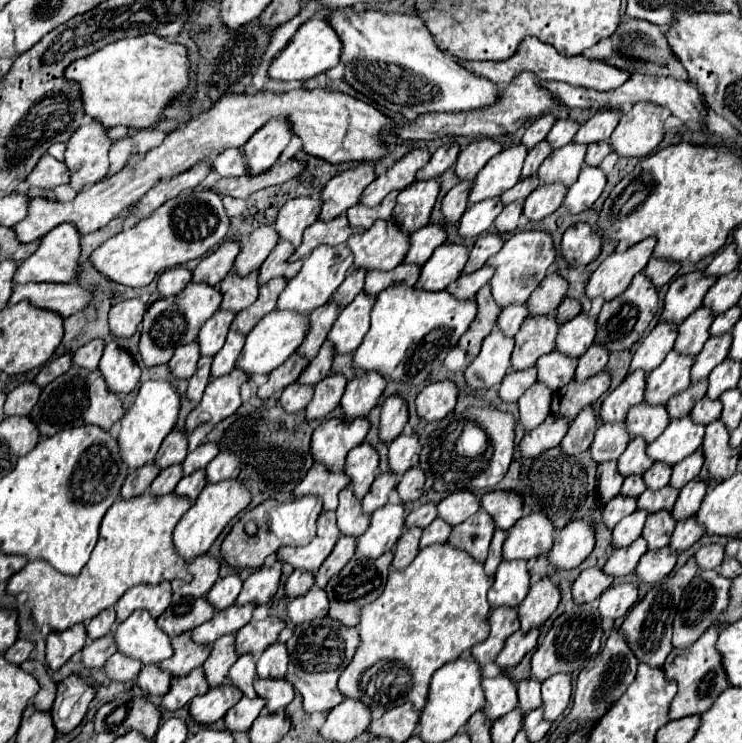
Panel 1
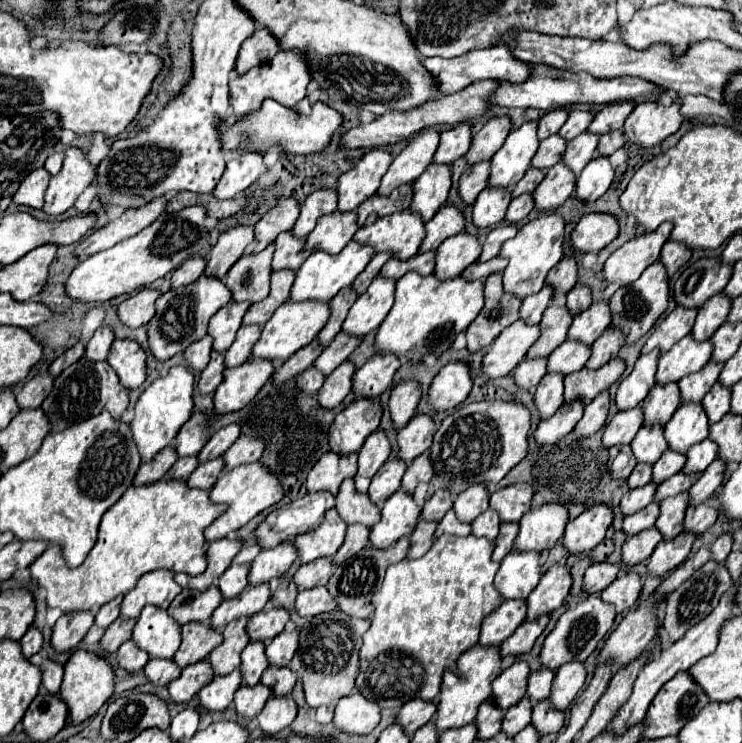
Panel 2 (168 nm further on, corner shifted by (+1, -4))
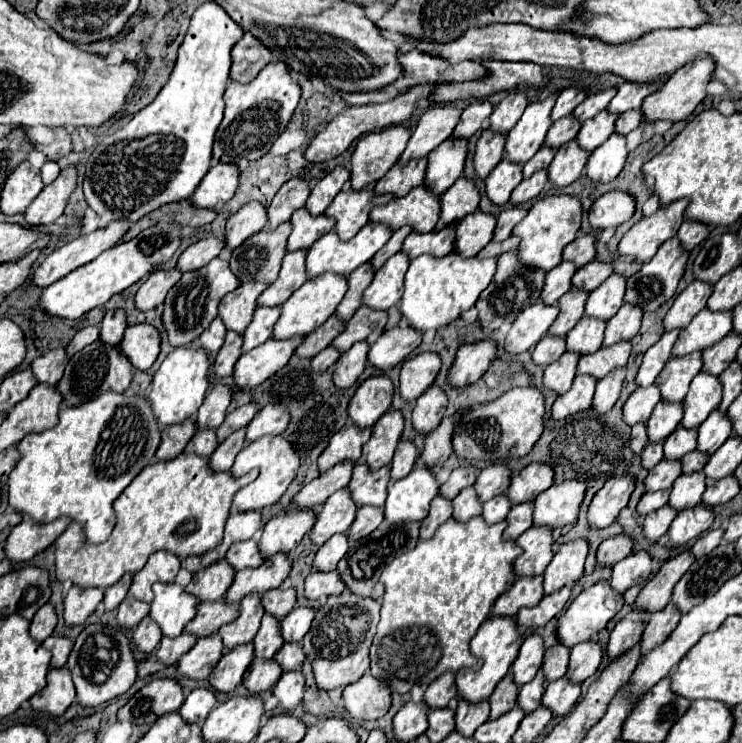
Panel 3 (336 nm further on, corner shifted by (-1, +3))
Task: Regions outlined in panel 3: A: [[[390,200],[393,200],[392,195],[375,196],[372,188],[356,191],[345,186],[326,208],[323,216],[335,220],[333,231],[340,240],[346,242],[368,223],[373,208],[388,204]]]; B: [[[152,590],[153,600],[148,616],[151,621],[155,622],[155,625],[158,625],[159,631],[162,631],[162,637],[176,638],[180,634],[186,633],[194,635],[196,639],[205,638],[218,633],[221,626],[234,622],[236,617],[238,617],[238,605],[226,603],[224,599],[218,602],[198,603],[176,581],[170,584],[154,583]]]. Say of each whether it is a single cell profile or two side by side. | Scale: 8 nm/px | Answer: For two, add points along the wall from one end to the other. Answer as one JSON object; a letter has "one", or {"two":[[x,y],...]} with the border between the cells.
{"A":"one","B":{"two":[[199,603],[196,606],[195,613],[185,624],[183,632]]}}

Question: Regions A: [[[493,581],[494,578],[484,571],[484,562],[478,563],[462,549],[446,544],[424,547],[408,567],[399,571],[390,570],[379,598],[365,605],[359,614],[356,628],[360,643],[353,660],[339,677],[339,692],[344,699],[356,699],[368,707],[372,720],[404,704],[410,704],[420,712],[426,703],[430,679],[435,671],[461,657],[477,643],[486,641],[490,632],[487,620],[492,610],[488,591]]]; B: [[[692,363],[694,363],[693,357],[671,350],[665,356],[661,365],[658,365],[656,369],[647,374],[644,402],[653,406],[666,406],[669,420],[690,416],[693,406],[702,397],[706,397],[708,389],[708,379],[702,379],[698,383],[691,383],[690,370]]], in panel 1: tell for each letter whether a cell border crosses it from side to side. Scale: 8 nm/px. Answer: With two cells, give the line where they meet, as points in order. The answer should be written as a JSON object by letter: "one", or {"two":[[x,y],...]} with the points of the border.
{"A":"one","B":{"two":[[691,383],[673,396],[666,405]]}}

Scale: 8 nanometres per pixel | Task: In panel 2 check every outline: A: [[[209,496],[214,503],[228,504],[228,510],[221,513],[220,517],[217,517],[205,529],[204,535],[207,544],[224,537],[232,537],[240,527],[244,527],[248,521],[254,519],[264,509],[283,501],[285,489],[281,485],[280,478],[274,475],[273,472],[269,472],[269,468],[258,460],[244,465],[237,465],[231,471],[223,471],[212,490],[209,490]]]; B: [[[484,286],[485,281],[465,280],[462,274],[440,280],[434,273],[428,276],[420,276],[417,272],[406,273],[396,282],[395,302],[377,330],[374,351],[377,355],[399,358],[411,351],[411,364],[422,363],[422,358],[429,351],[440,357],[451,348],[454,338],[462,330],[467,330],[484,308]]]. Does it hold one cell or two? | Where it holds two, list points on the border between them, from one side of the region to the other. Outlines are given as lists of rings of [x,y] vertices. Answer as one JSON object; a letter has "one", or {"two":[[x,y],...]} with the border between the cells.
{"A":"one","B":"one"}

